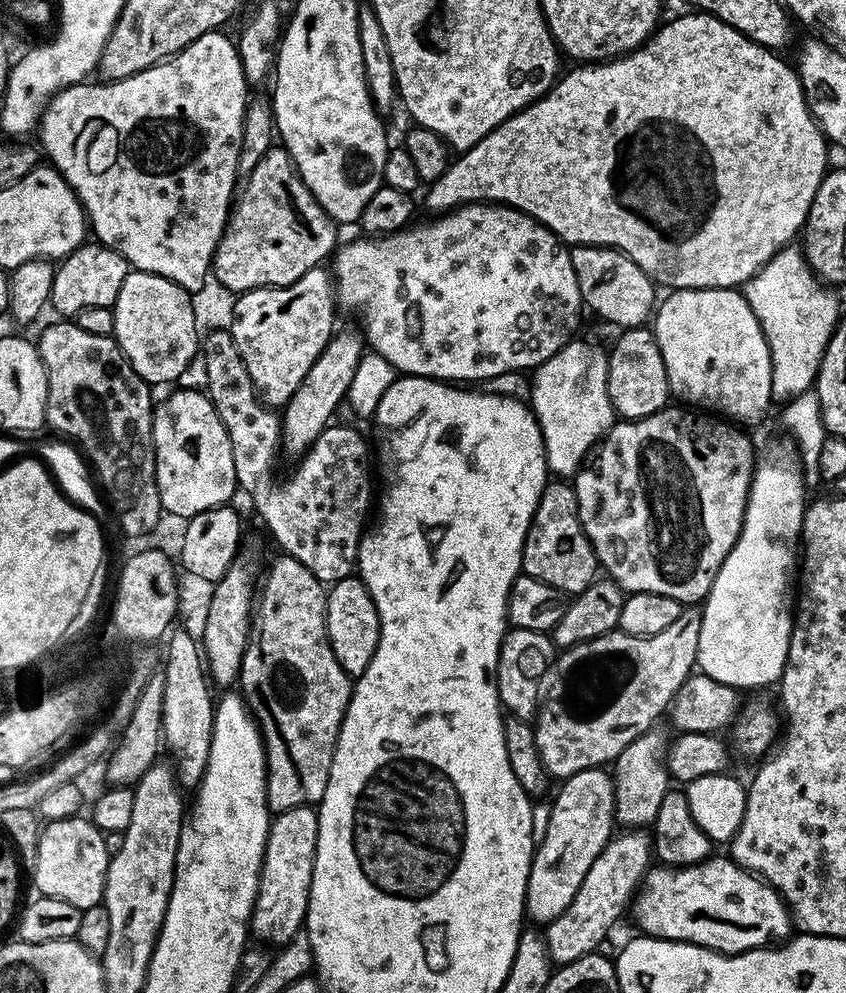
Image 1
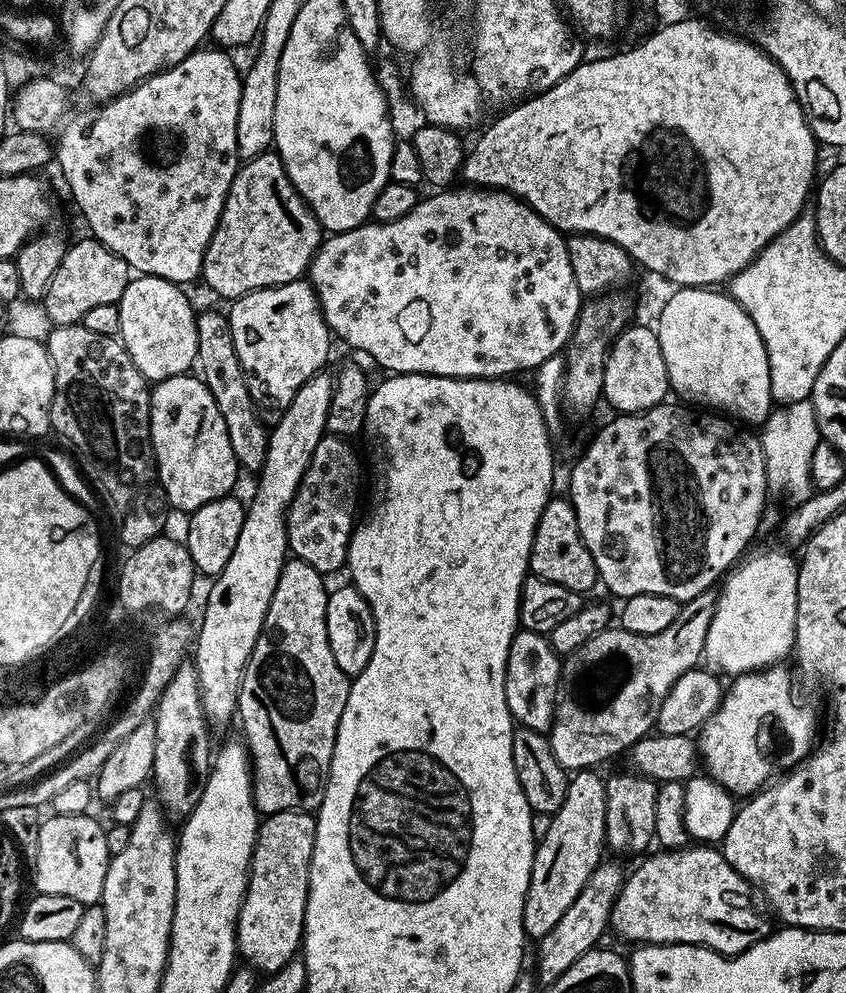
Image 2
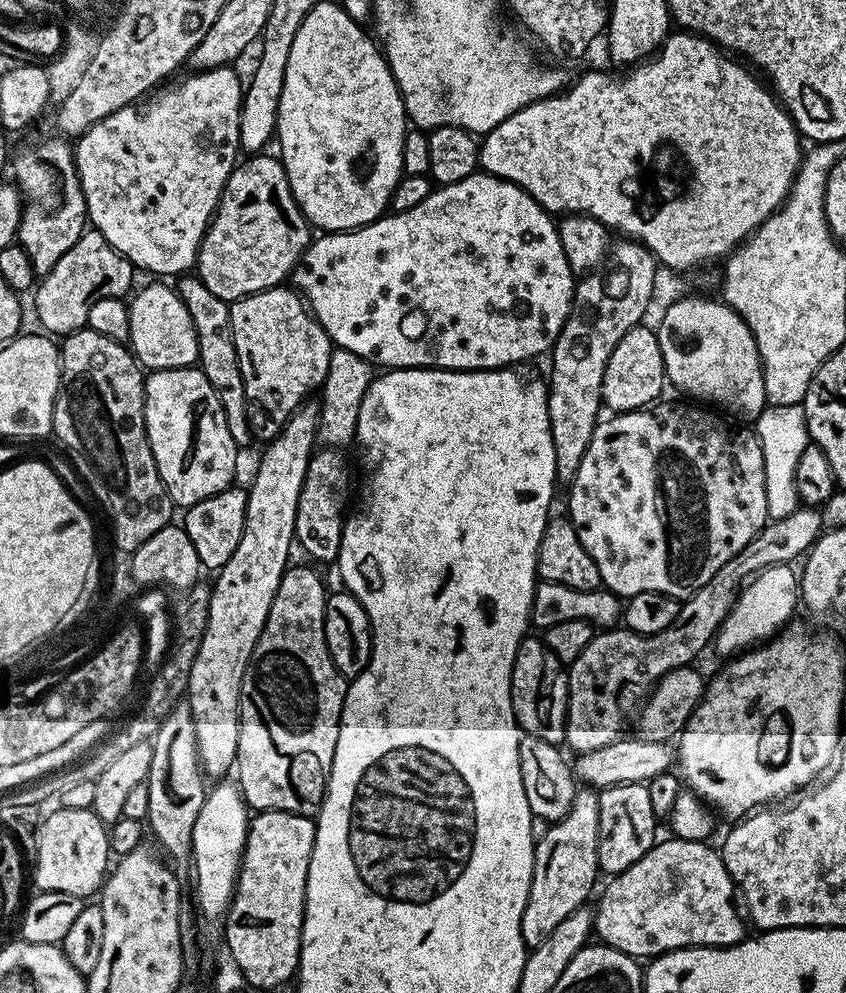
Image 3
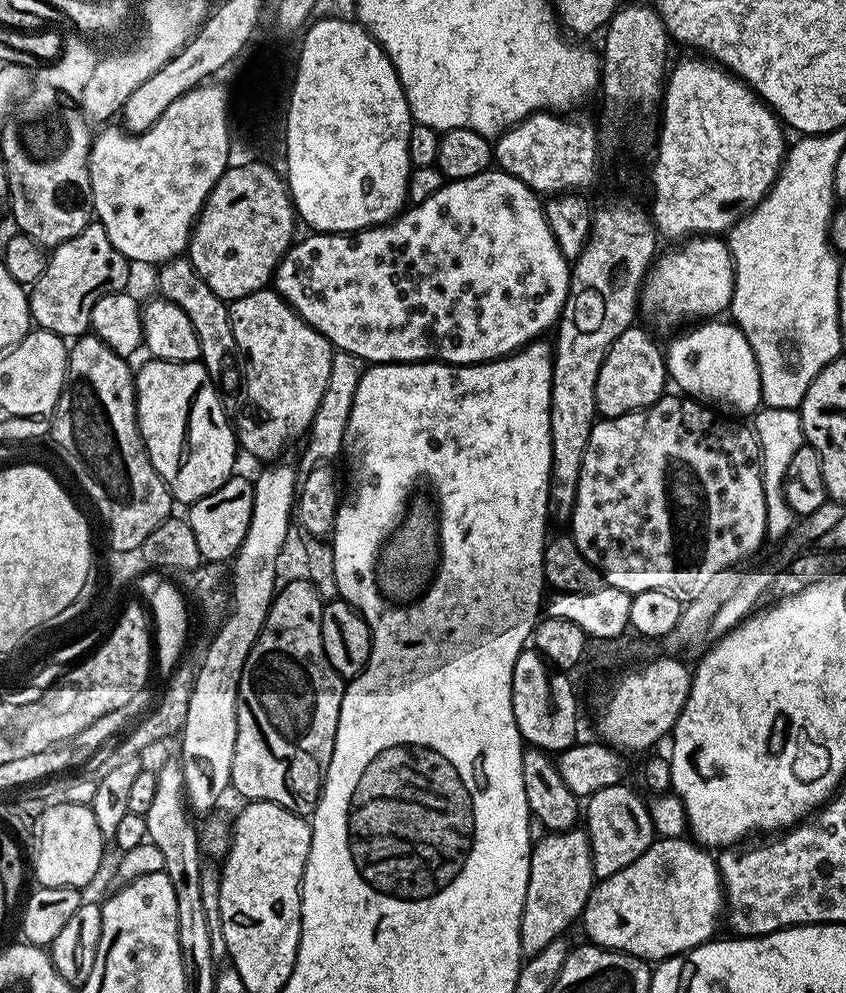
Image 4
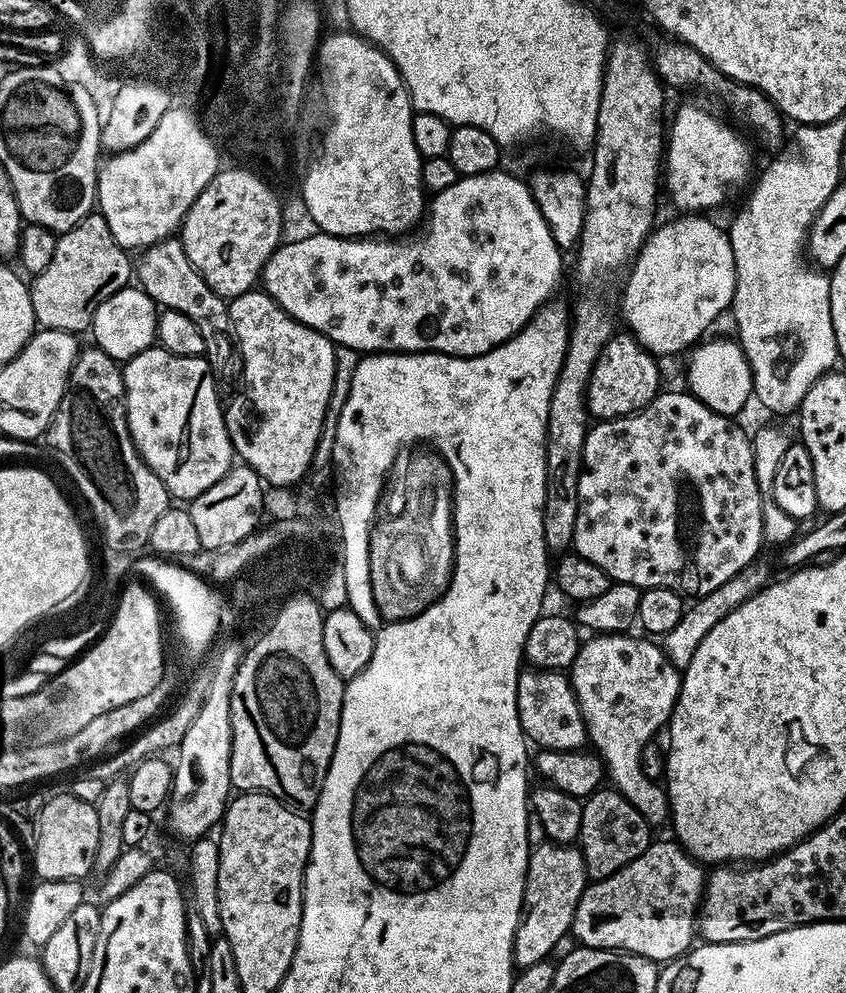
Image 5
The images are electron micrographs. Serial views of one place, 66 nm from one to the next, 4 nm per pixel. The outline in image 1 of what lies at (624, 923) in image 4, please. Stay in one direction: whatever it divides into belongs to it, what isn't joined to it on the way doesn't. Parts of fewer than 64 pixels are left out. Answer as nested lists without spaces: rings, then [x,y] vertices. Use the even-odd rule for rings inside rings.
[[[719,854],[703,860],[701,864],[649,867],[633,895],[630,916],[636,919],[640,927],[637,929],[643,935],[654,936],[657,940],[681,940],[683,944],[697,944],[700,948],[725,954],[750,952],[753,948],[765,947],[769,941],[787,941],[794,928],[792,913],[779,892],[764,883],[759,875],[741,868],[731,858],[723,860]]]

